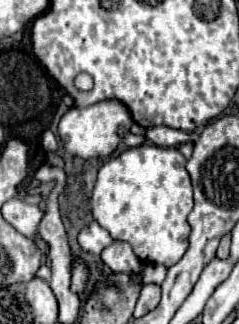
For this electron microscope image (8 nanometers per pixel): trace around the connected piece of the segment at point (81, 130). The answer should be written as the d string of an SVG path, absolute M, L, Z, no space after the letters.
M100 101L90 107L72 107L64 113L58 124L58 136L64 151L78 155L82 159L90 157L108 157L114 153L118 143L130 131L132 117L128 109L118 101Z

